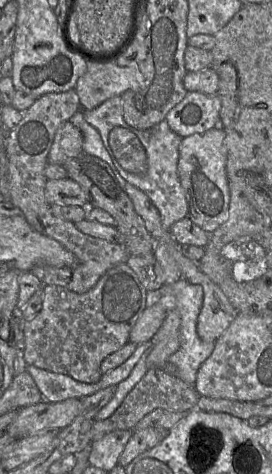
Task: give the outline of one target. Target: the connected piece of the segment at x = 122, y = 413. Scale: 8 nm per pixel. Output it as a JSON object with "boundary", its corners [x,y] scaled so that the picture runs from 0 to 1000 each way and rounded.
{"boundary":[[[548,776],[401,882],[346,890],[335,903],[335,935],[415,909],[485,907],[507,890],[570,863],[603,863],[629,869],[699,869],[721,863],[735,838],[717,814],[680,808],[596,776]]]}

